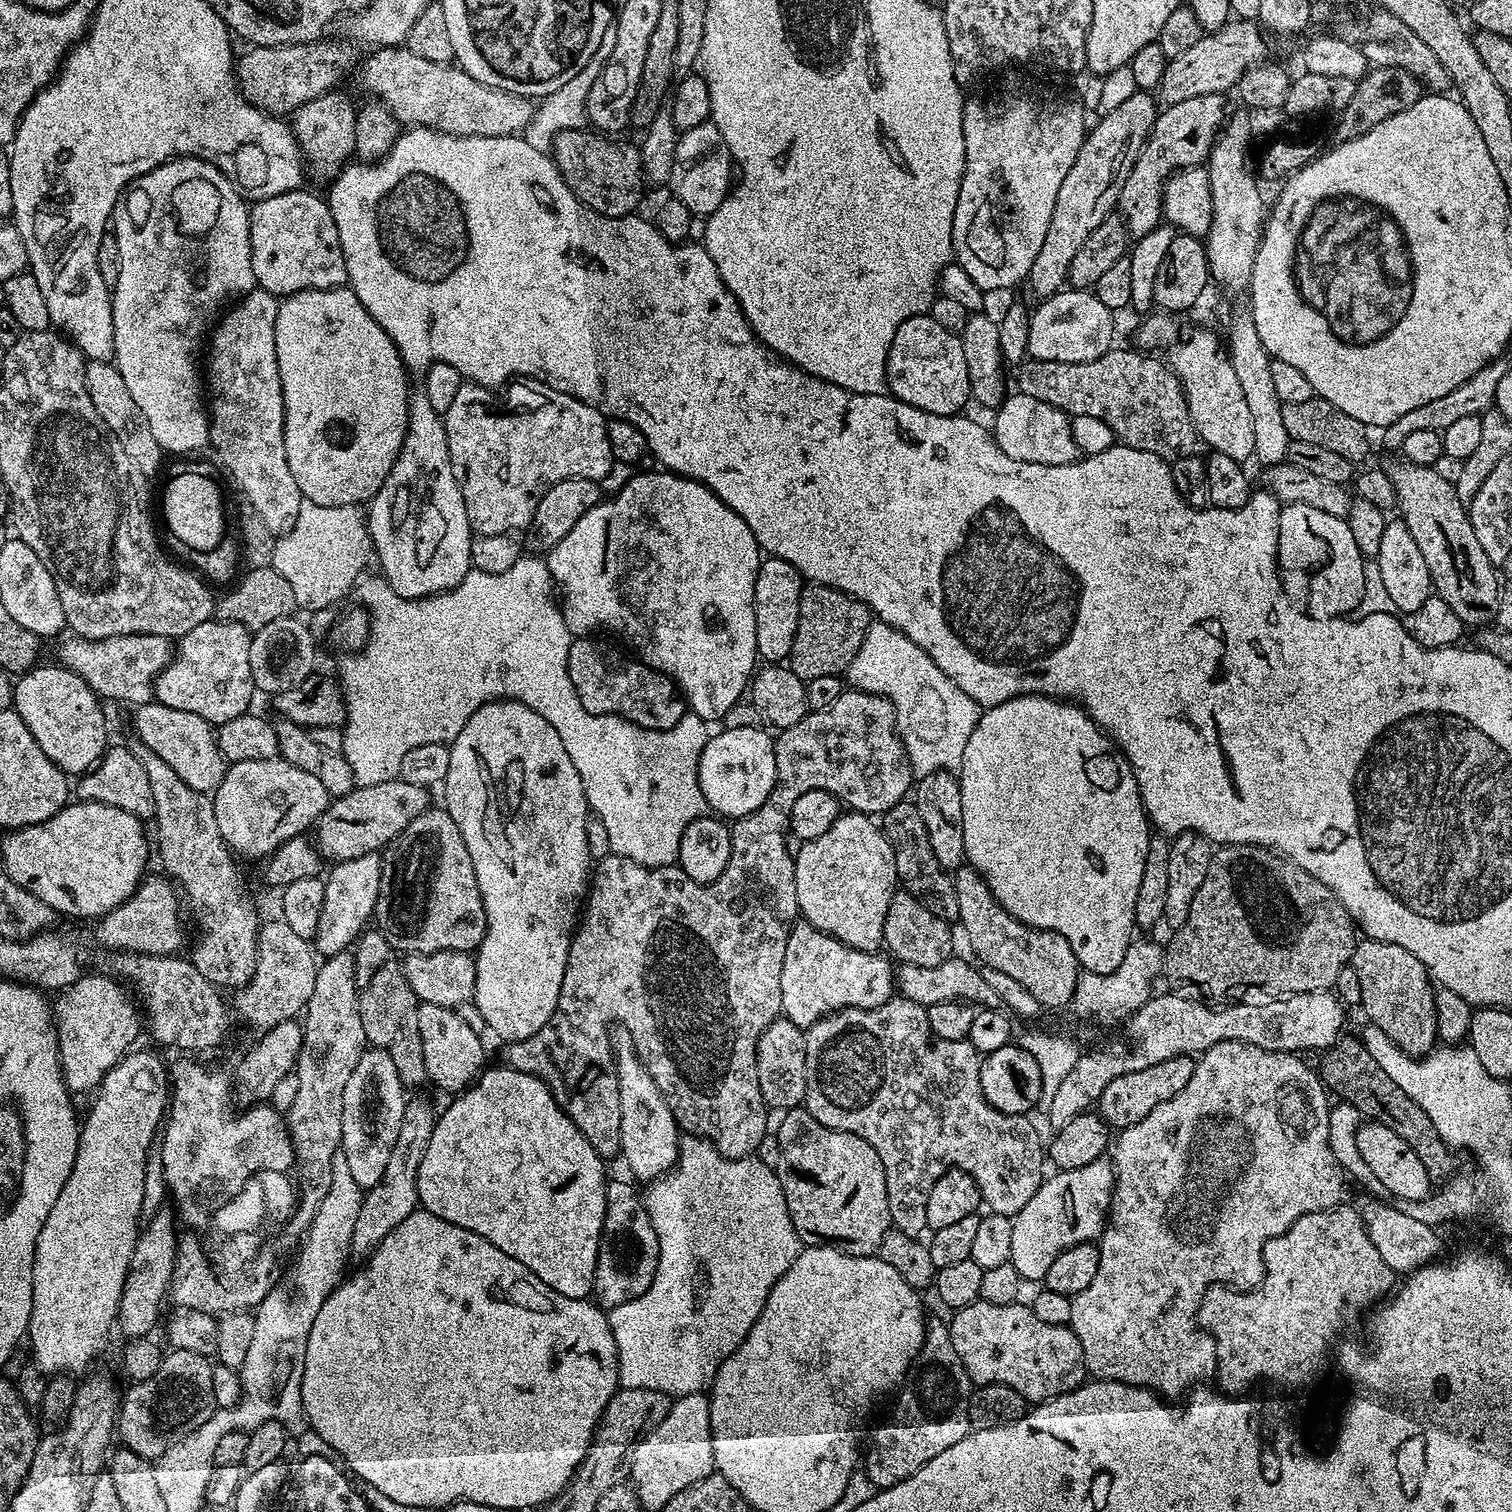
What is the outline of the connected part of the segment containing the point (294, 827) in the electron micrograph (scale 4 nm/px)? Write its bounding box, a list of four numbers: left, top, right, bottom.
[212,758,330,862]

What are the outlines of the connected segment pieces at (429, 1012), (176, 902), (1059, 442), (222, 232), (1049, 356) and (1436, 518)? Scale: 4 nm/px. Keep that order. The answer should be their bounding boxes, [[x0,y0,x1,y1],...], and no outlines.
[[418,1003,486,1094],[96,875,184,956],[990,391,1081,466],[111,156,257,453],[1027,290,1113,362],[1386,463,1502,626]]

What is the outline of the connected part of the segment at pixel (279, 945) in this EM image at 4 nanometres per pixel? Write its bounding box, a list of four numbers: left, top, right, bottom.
[235,918,318,1029]

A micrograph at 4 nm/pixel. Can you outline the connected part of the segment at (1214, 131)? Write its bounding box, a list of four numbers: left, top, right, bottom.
[1118,92,1226,238]

